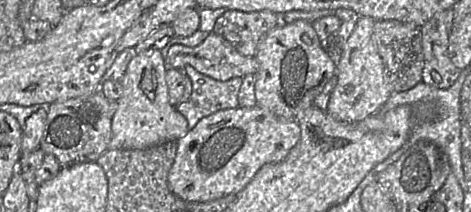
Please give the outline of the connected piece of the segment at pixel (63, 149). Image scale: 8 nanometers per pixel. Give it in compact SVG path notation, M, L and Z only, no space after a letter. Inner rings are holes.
M100 88L89 96L71 98L46 106L47 117L40 148L56 158L62 167L84 162L96 162L108 150L112 136L112 118L117 101L109 100Z

